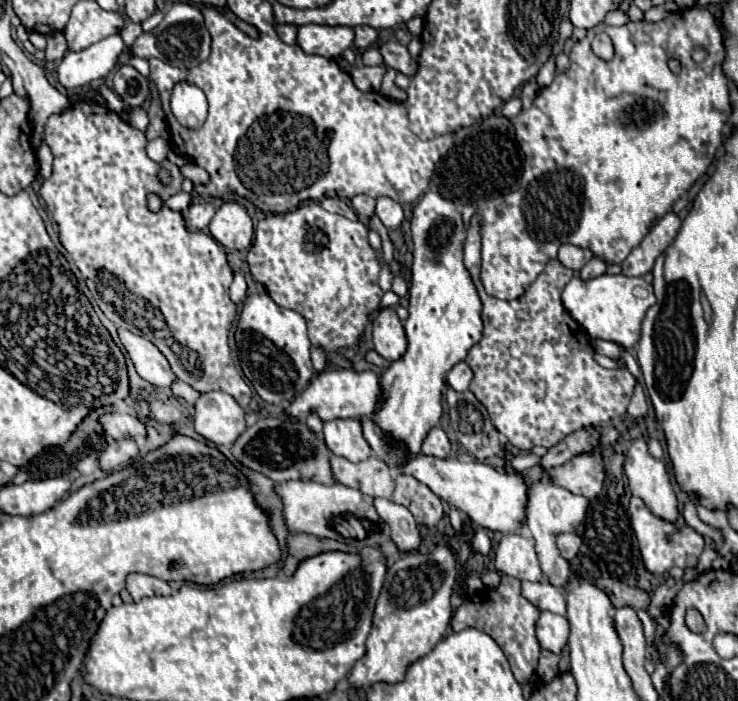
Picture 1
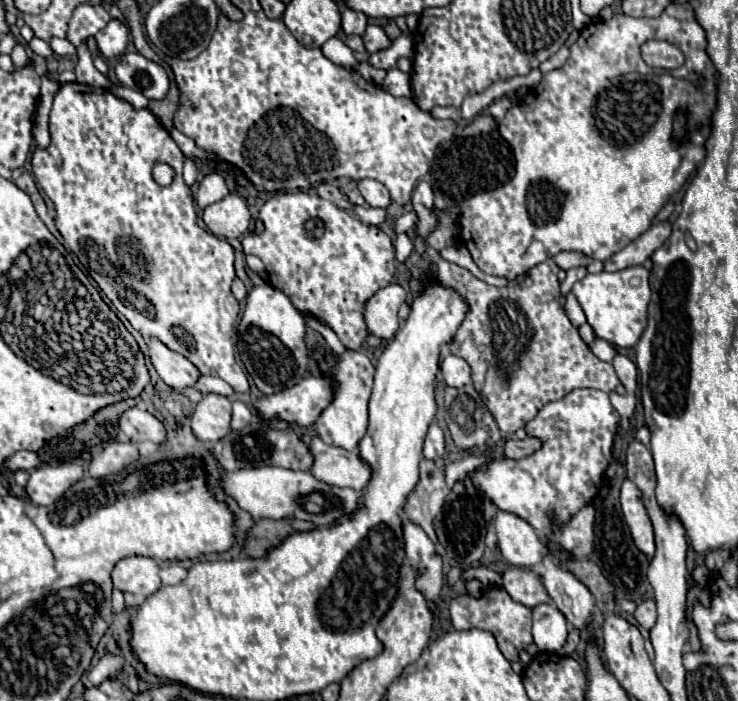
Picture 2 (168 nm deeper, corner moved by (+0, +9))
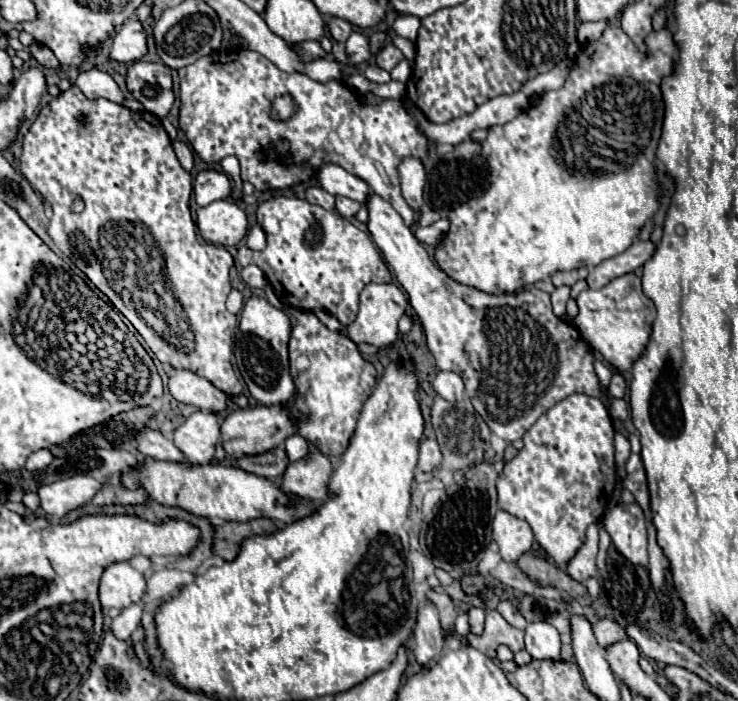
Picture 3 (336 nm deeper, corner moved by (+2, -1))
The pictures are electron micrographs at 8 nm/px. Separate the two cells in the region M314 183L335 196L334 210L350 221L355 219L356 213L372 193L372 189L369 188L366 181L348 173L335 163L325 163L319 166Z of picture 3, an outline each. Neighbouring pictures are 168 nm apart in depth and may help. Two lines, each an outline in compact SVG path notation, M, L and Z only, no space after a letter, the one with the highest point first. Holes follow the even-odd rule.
M325 163L319 166L314 183L331 195L349 197L349 199L354 199L361 204L365 204L368 196L372 193L372 189L369 188L366 181L348 173L335 163Z
M340 195L335 196L334 210L337 210L344 219L353 221L361 207L362 204L354 199L349 199L349 197L342 197Z

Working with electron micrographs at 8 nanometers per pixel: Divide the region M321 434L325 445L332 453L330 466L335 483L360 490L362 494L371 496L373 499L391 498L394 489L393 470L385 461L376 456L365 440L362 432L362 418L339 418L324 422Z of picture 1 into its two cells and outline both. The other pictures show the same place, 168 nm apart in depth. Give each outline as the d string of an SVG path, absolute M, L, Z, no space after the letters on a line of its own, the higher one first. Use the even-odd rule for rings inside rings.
M362 418L324 422L321 434L332 455L346 458L349 462L361 462L375 454L363 435Z
M376 454L357 463L331 455L330 466L335 483L360 490L373 499L390 499L393 494L393 470Z

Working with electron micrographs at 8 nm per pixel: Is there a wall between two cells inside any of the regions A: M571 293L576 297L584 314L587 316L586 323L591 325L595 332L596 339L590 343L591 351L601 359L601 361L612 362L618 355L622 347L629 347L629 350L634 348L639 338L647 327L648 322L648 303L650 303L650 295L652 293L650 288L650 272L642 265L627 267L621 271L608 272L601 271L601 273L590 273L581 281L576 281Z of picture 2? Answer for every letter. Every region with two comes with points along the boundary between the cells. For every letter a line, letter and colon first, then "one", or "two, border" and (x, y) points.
A: two, border (596, 338), (604, 338), (620, 349)

